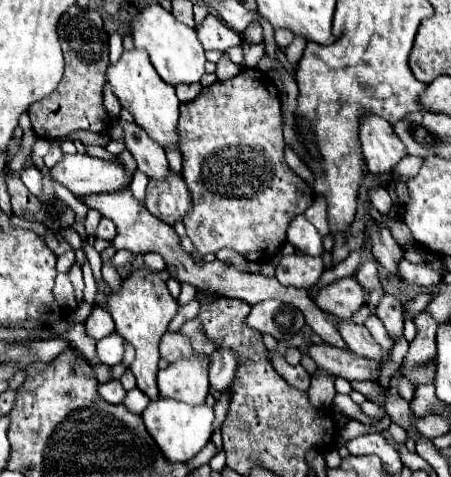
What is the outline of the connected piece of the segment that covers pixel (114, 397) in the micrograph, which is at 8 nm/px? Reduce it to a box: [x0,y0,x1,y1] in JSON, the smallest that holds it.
[97,381,125,403]

